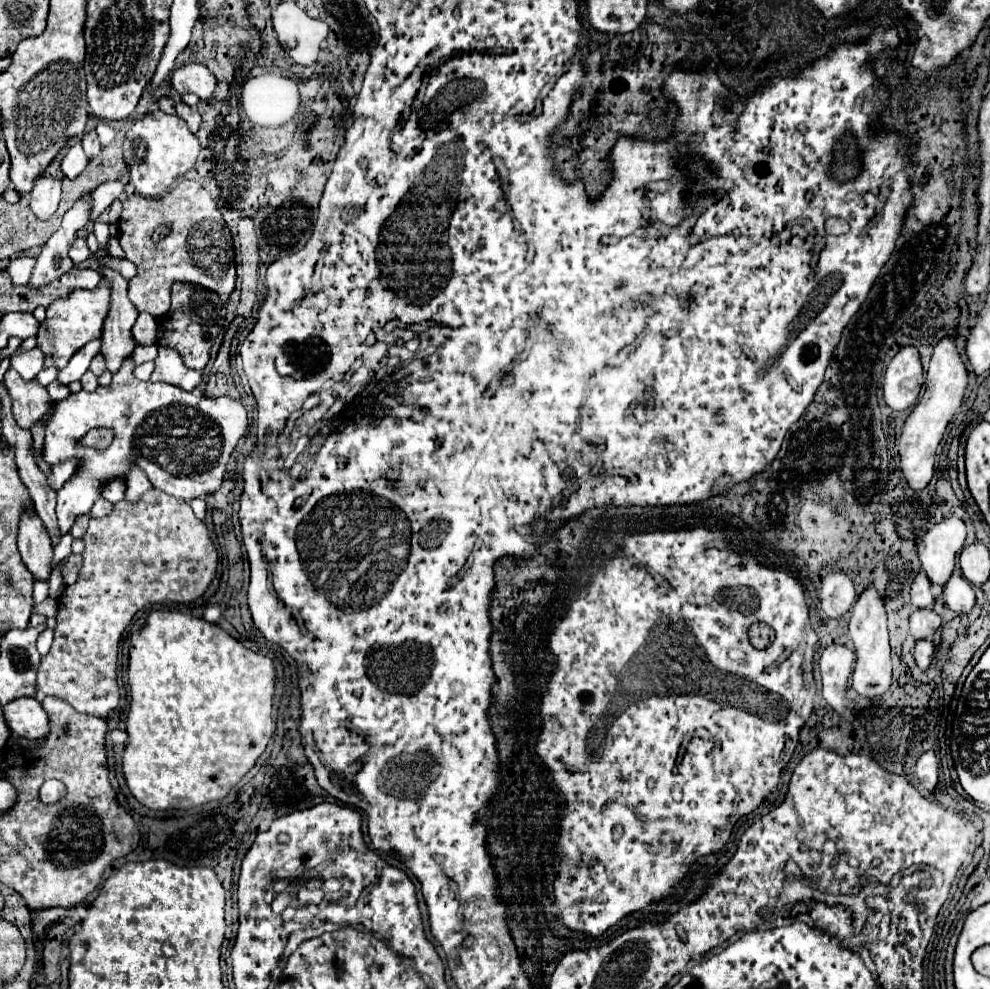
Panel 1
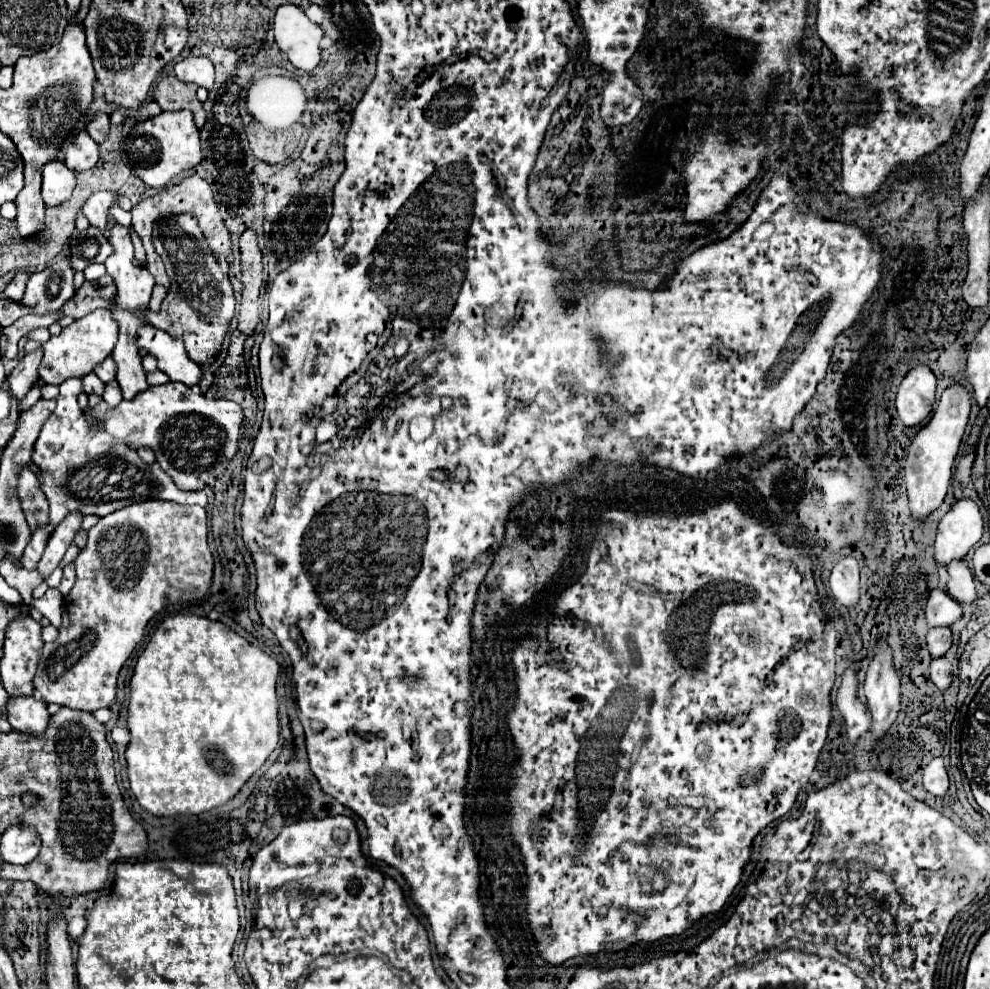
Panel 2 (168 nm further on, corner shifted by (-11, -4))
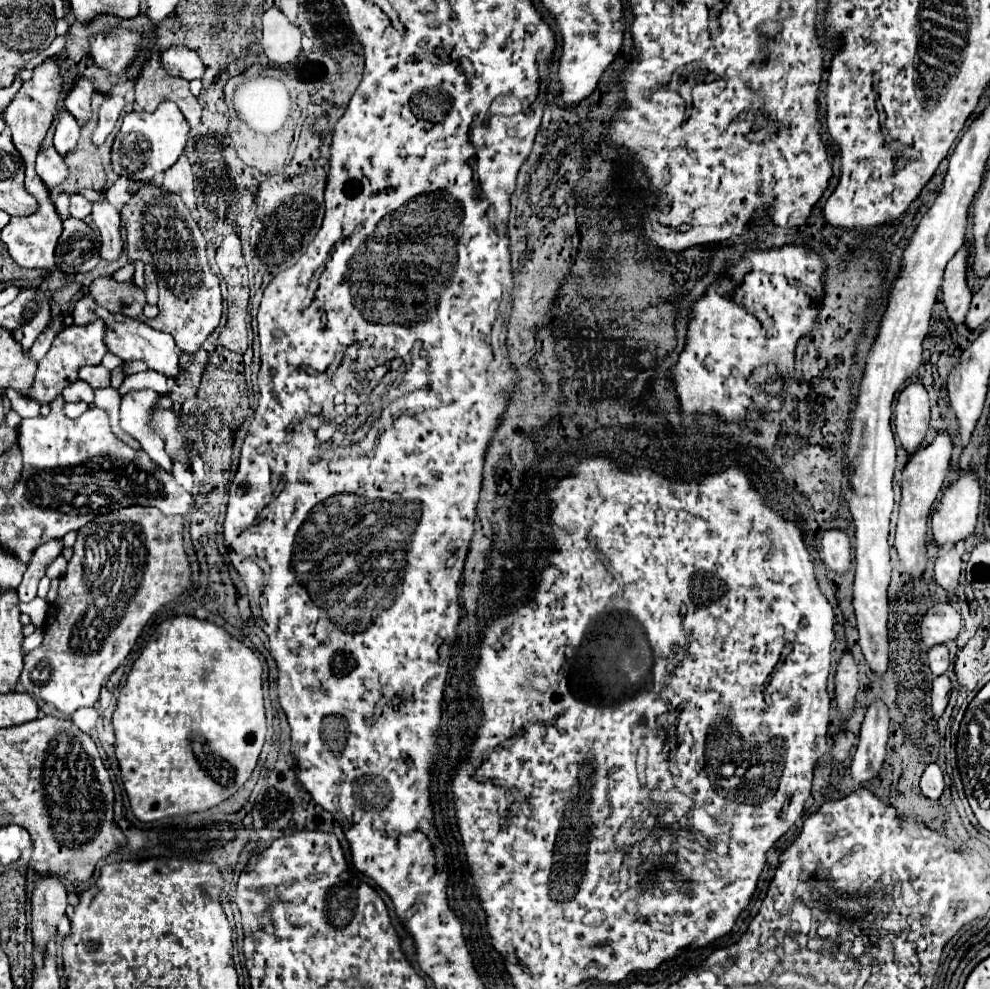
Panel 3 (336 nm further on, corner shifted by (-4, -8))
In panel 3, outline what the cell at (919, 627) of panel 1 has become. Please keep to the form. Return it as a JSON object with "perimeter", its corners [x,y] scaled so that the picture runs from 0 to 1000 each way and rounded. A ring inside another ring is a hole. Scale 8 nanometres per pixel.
{"perimeter":[[[943,652],[937,656],[937,672],[943,683],[956,680],[960,666],[958,666],[958,654],[956,652]]]}

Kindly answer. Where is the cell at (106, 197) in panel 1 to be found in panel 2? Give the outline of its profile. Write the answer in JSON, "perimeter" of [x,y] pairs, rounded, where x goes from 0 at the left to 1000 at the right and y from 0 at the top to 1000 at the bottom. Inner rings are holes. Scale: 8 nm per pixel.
{"perimeter":[[[110,193],[94,195],[84,207],[84,215],[90,221],[90,225],[100,230],[100,232],[106,232],[108,230],[108,211],[116,205],[116,201],[118,199]]]}

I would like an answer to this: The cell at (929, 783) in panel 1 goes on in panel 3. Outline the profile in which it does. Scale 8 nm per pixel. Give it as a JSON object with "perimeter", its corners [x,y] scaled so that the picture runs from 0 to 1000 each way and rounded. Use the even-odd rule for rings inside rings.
{"perimeter":[[[939,771],[929,788],[929,800],[931,804],[935,804],[937,808],[949,808],[952,800],[954,800],[954,788],[952,788],[952,780],[945,771]]]}

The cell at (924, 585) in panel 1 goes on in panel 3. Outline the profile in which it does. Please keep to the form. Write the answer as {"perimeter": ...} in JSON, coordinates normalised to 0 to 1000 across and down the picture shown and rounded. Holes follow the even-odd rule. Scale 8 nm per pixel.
{"perimeter":[[[945,610],[935,618],[929,630],[931,648],[941,654],[947,650],[956,650],[958,646],[966,646],[972,632],[972,622],[960,610]]]}

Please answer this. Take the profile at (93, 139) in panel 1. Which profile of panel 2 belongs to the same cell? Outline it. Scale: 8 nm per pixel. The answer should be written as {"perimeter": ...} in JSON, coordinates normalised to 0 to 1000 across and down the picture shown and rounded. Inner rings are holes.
{"perimeter":[[[98,112],[98,114],[90,114],[90,120],[88,120],[88,134],[98,143],[98,145],[104,145],[108,134],[110,134],[110,116],[104,114],[104,112]]]}

